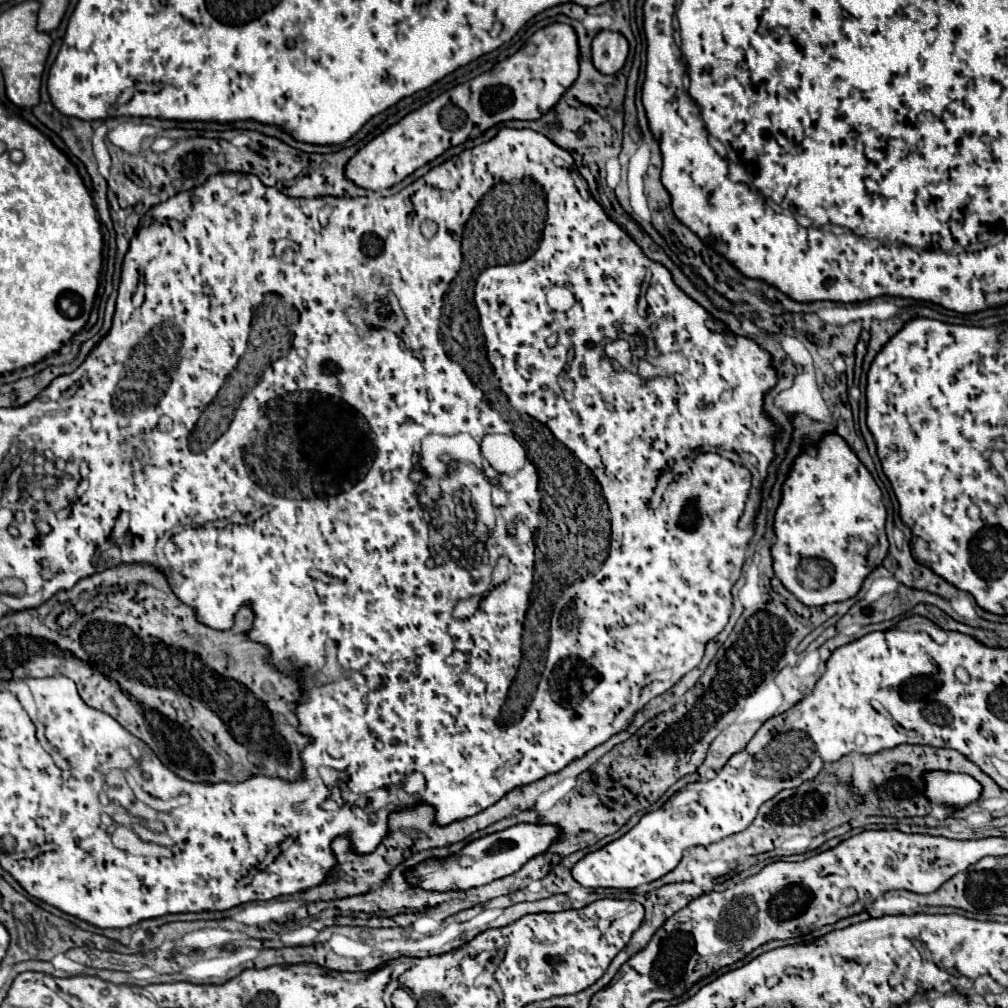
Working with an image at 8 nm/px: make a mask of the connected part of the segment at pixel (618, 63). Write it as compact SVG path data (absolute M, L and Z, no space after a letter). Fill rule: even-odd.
M600 31L592 41L592 61L602 75L620 71L628 57L628 41L622 33Z

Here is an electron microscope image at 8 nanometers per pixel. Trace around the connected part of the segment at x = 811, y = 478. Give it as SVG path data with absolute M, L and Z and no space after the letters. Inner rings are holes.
M824 433L822 439L818 441L816 455L812 455L812 453L808 453L808 451L802 451L802 453L794 459L792 469L788 471L788 475L786 475L786 479L784 479L784 483L782 483L782 499L780 499L780 505L778 505L776 513L774 513L774 537L776 537L776 541L774 541L772 547L770 547L770 551L772 551L772 561L774 561L774 563L772 563L774 573L776 573L776 577L782 581L782 585L784 585L798 601L802 601L802 603L808 605L808 607L820 607L820 605L828 605L828 603L846 601L846 599L850 599L850 597L854 597L854 595L858 593L862 581L868 577L868 573L870 573L874 567L878 567L878 565L882 563L882 559L884 559L886 553L888 553L888 539L886 539L886 531L884 531L884 521L886 521L886 507L884 507L884 503L882 503L880 487L878 487L876 481L872 479L870 471L862 465L862 461L856 457L856 453L848 447L848 443L846 443L838 433ZM808 557L814 557L814 559L822 559L822 561L832 563L832 565L824 565L824 569L826 569L824 573L826 573L826 575L820 577L820 589L804 589L802 583L798 581L796 569L798 569L798 565L800 565L804 559L808 559Z

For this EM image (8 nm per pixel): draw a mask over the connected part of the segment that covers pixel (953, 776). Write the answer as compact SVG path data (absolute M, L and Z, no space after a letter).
M926 771L922 779L924 797L930 801L930 805L938 805L948 813L964 809L966 805L974 803L982 793L980 783L962 773Z

